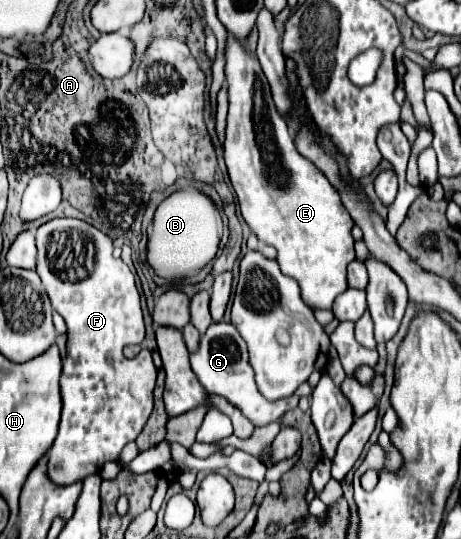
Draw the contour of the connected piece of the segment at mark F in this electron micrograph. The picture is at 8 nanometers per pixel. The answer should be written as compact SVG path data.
M82 220L76 221L76 223L66 221L66 225L68 225L68 231L75 229L75 231L92 233L90 237L92 237L94 249L96 249L96 259L94 259L96 263L94 263L94 273L90 273L90 277L86 277L78 283L62 281L52 273L52 269L48 265L46 247L42 247L38 251L38 241L36 241L36 271L46 287L52 307L64 317L64 321L68 325L66 359L64 359L62 381L60 381L62 403L64 403L62 421L60 421L60 433L48 453L48 473L50 473L52 481L56 481L60 485L70 485L78 479L92 475L92 473L100 473L102 465L106 461L118 461L122 447L140 435L140 431L144 429L144 425L152 413L152 407L154 407L152 391L154 391L154 383L156 383L156 367L154 367L150 355L148 355L148 359L142 357L146 353L140 353L136 359L126 359L122 353L122 349L126 345L138 345L144 339L144 317L142 317L142 309L140 309L140 293L136 289L136 281L134 281L132 271L128 269L128 265L122 259L116 259L112 255L114 247L112 247L112 239L108 235L104 235L102 231L98 231L96 227L92 227Z

